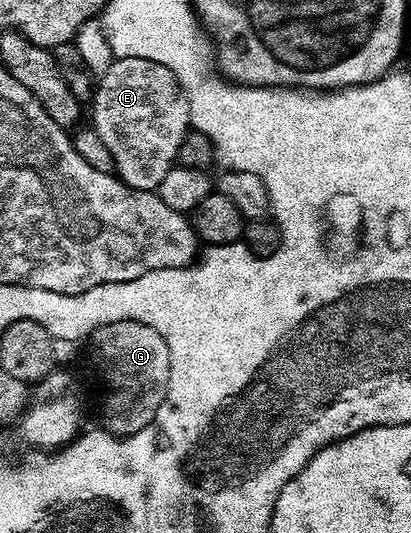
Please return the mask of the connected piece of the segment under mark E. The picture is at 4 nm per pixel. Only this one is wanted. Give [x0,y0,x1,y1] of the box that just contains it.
[91,57,190,191]

